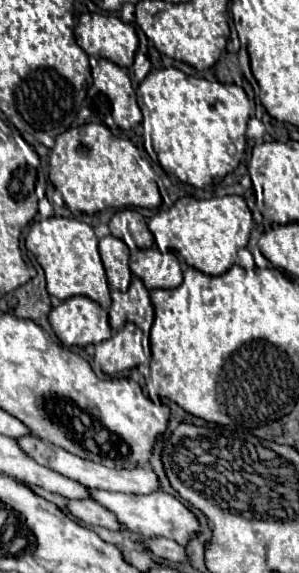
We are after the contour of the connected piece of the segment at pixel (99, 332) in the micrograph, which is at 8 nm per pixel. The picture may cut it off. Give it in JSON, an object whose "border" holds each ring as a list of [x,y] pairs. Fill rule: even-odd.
{"border":[[[71,297],[63,301],[59,307],[51,309],[49,323],[65,347],[97,345],[111,337],[108,311],[89,297]]]}

